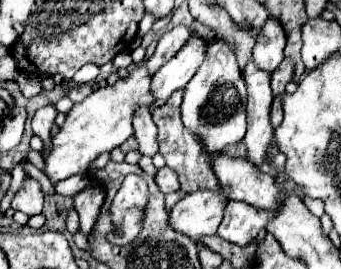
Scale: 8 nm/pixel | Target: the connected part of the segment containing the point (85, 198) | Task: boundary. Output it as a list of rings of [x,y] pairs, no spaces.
[[[89,185],[83,191],[79,191],[77,195],[73,195],[73,203],[75,203],[77,213],[85,215],[85,217],[81,217],[81,231],[85,235],[91,231],[91,227],[99,215],[99,207],[101,207],[103,199],[105,199],[105,193],[97,185]]]

